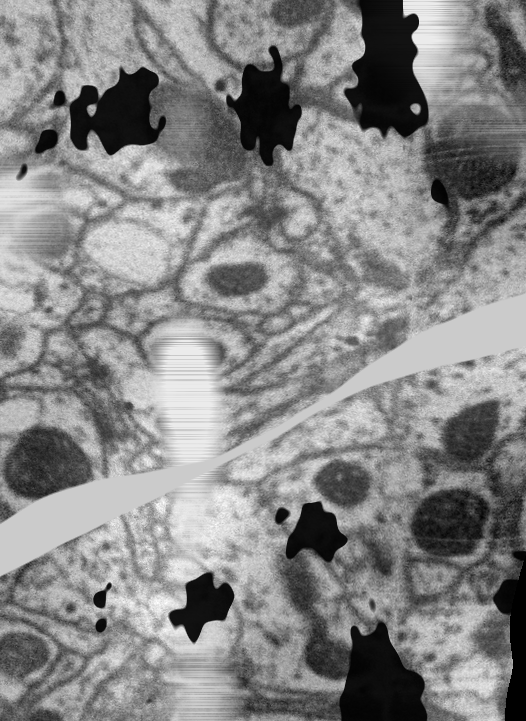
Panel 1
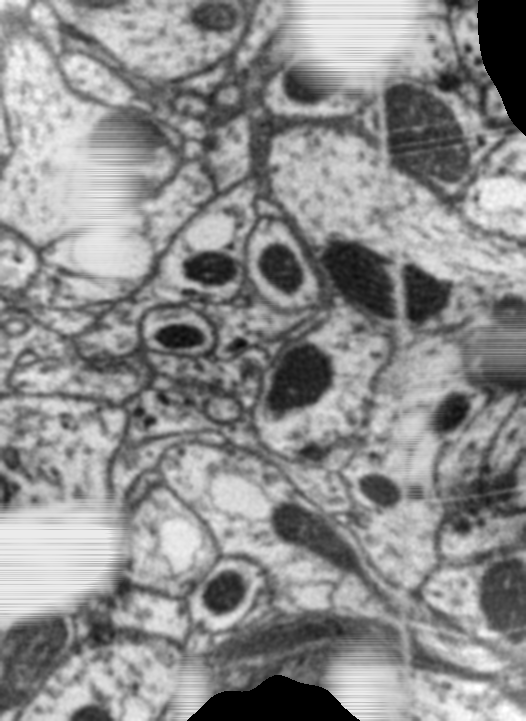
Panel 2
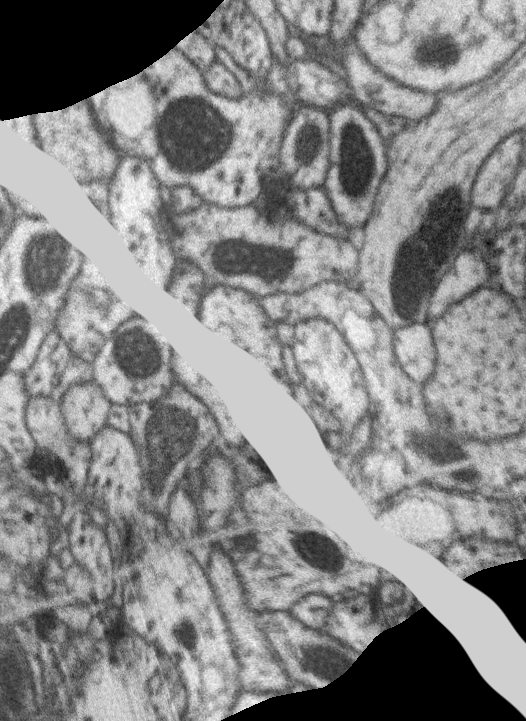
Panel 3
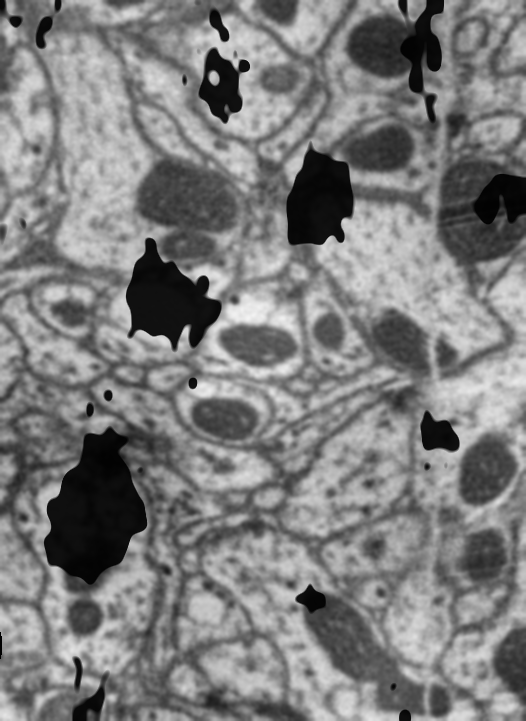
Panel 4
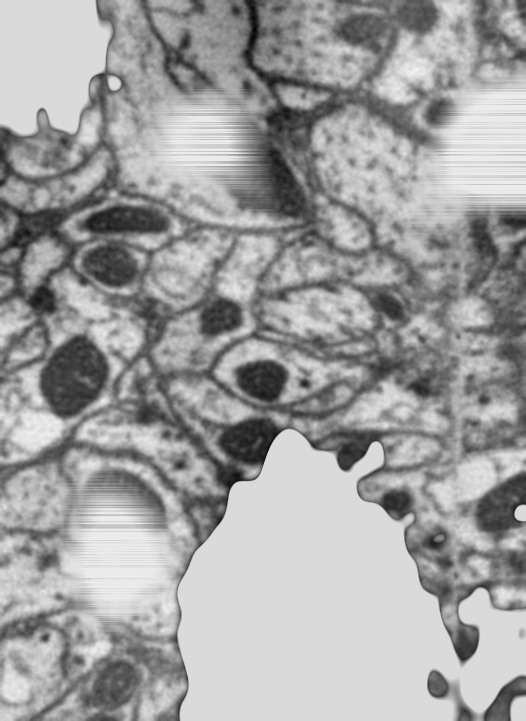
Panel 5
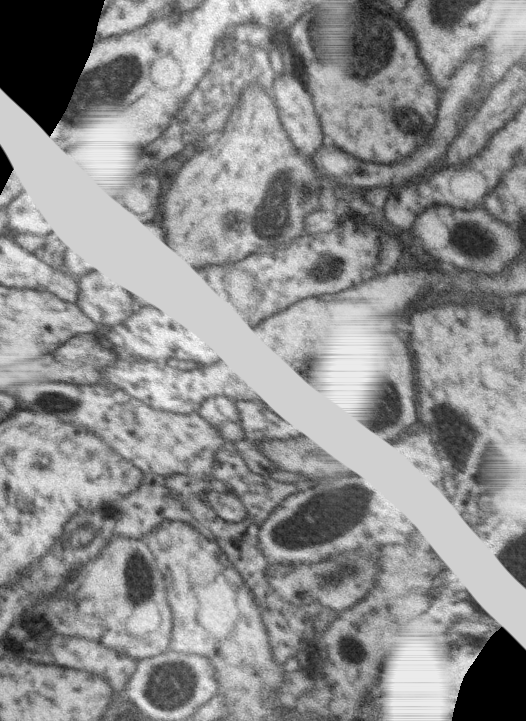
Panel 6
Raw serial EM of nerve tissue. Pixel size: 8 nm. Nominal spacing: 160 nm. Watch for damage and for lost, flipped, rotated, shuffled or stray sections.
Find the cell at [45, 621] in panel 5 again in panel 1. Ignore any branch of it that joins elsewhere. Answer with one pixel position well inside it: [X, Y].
[20, 655]

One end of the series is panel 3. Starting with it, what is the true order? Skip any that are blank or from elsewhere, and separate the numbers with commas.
3, 5, 1, 4, 2, 6

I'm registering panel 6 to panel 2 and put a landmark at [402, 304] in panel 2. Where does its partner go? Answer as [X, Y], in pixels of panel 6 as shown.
[472, 468]

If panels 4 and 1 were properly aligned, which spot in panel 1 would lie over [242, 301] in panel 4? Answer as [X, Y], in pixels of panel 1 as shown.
[223, 233]

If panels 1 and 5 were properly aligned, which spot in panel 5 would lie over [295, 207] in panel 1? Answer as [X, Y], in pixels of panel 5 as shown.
[341, 234]

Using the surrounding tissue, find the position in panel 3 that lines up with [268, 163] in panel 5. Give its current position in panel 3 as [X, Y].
[434, 262]

